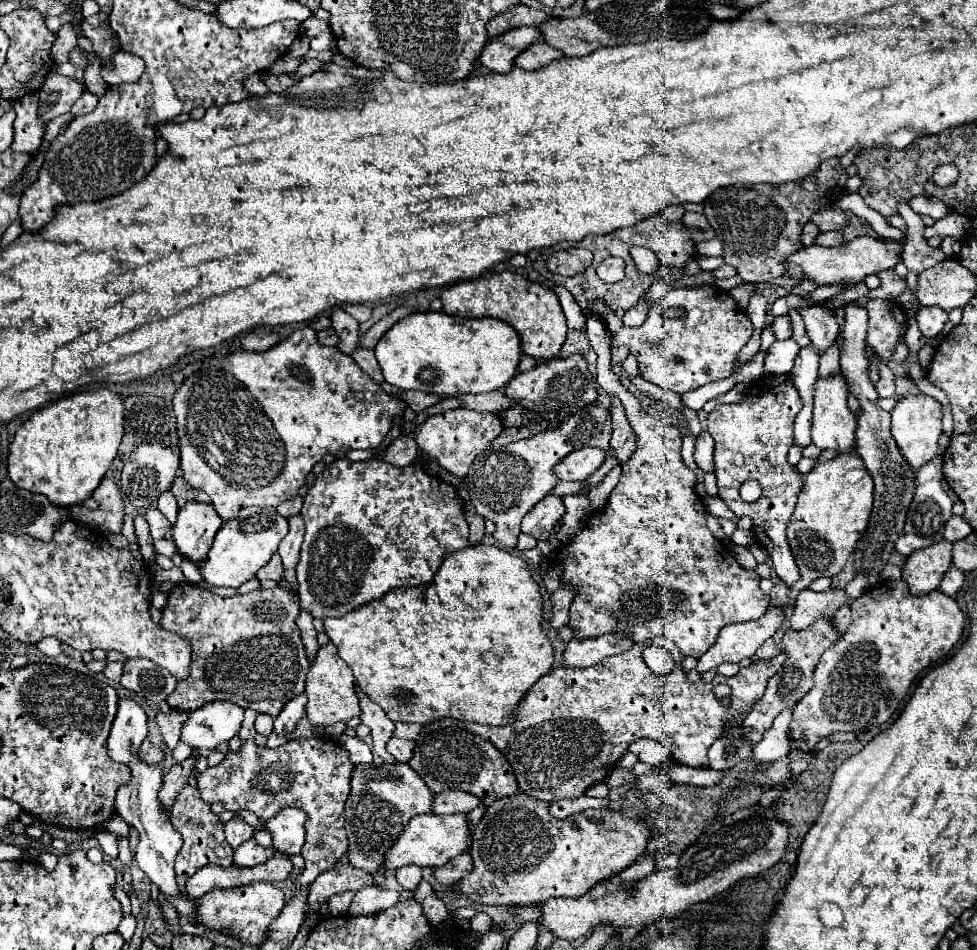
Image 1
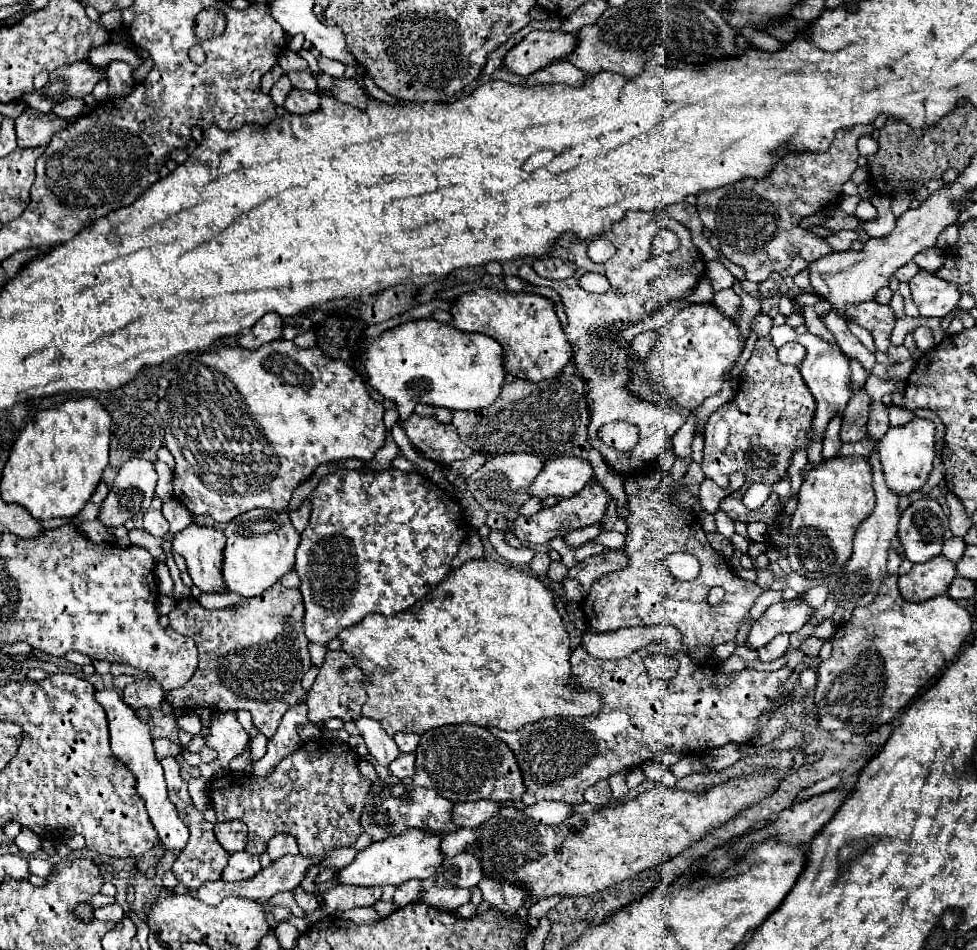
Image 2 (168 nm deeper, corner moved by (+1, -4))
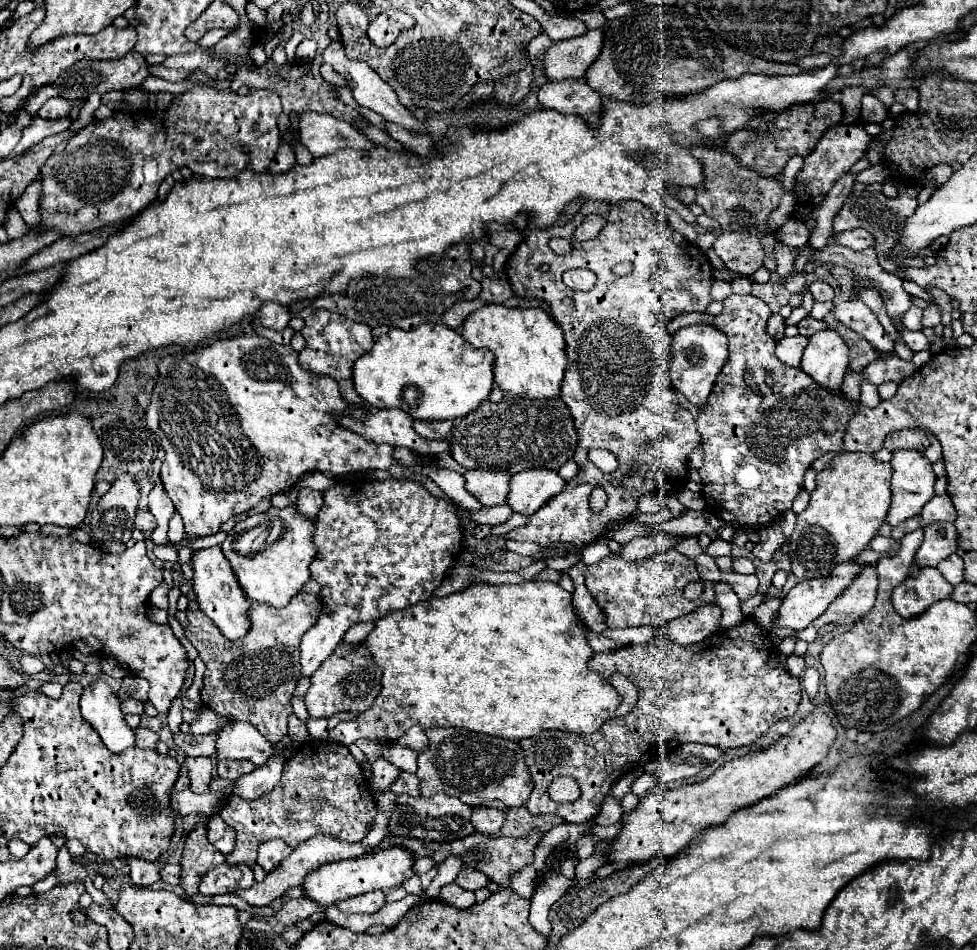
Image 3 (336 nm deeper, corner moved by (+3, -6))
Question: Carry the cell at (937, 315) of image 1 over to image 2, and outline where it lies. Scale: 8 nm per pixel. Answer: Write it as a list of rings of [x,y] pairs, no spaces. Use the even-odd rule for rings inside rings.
[[[919,326],[919,328],[915,330],[915,344],[917,344],[919,350],[925,350],[925,352],[935,346],[933,334],[931,334],[931,330],[929,330],[927,326]]]

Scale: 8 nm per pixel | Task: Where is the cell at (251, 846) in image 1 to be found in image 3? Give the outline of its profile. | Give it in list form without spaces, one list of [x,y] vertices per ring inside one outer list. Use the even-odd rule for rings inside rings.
[[[219,864],[211,872],[207,872],[199,884],[199,892],[205,896],[227,894],[237,888],[251,888],[253,884],[253,870],[247,864]]]

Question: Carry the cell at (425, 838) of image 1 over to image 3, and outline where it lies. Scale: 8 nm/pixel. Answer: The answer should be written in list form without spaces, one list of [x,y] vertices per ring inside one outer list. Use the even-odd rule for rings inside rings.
[[[377,848],[377,852],[369,852],[369,856],[361,856],[361,860],[341,860],[341,864],[323,864],[317,872],[311,872],[303,890],[305,896],[319,902],[321,906],[331,906],[339,900],[359,896],[373,890],[391,890],[401,886],[409,876],[415,876],[413,864],[417,856],[409,856],[405,848]]]

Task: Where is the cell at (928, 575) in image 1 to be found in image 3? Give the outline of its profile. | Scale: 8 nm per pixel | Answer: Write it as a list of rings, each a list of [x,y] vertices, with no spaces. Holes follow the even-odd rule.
[[[919,568],[917,576],[905,578],[893,590],[891,602],[903,618],[911,618],[925,612],[933,602],[949,598],[951,592],[953,586],[937,568]]]

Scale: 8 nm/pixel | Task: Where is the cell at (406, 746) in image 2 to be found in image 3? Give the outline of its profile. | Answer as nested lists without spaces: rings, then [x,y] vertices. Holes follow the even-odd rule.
[[[389,742],[389,744],[383,744],[381,752],[399,770],[405,770],[405,772],[415,772],[417,770],[417,754],[409,752],[409,748],[401,748],[401,744]]]

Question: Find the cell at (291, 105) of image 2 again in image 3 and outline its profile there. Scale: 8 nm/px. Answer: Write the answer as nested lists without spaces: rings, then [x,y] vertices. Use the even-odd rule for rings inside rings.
[[[303,112],[301,114],[301,142],[309,148],[313,158],[333,154],[339,148],[357,148],[369,150],[373,142],[357,132],[351,124],[335,120],[335,116],[325,116],[321,112]]]

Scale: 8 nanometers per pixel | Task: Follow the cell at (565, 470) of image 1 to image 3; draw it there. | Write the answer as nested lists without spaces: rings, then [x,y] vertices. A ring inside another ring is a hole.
[[[535,468],[513,474],[511,490],[507,496],[507,504],[513,512],[533,514],[553,496],[557,496],[565,488],[565,480],[555,470]]]

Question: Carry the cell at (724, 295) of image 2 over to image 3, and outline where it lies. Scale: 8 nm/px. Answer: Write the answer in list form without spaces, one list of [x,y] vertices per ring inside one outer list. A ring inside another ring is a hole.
[[[731,294],[723,300],[723,312],[715,316],[713,326],[729,338],[729,360],[725,362],[709,404],[701,408],[697,418],[697,430],[703,444],[703,466],[699,476],[703,482],[703,496],[707,510],[723,522],[737,522],[741,526],[767,526],[775,522],[803,486],[803,474],[825,452],[843,450],[843,434],[849,418],[857,410],[857,404],[847,404],[843,396],[831,394],[829,390],[815,384],[801,368],[785,366],[775,356],[775,340],[767,334],[767,320],[771,316],[769,306],[755,296]],[[745,372],[751,372],[755,388],[745,382]]]

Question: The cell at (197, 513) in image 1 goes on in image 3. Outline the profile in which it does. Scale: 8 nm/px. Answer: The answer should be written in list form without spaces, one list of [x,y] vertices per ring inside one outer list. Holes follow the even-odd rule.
[[[219,546],[211,548],[201,548],[193,550],[191,554],[191,568],[193,568],[193,592],[197,596],[197,602],[201,610],[217,624],[217,628],[225,634],[229,640],[237,640],[247,634],[249,630],[249,620],[247,620],[247,610],[251,602],[241,594],[241,588],[237,586],[237,578],[231,572],[229,562],[225,560],[225,554],[221,552]]]

